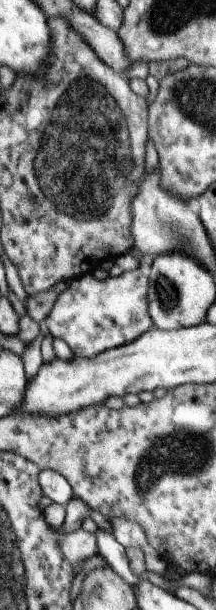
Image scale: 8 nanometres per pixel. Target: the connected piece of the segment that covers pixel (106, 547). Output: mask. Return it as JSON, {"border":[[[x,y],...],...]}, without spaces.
{"border":[[[99,528],[95,532],[98,545],[98,553],[101,554],[110,564],[110,568],[122,577],[131,587],[133,587],[139,579],[133,571],[126,556],[126,549],[119,544],[119,541],[113,536],[112,530],[104,530]]]}

